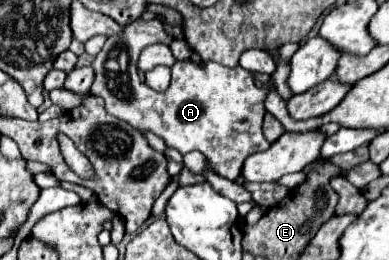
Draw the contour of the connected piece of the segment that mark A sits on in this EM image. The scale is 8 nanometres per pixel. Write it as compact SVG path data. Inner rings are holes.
M141 18L125 24L121 34L109 36L103 50L93 60L95 82L91 94L101 96L107 112L119 120L129 122L141 132L153 130L167 146L177 148L181 154L193 150L201 152L217 174L237 180L245 158L271 146L261 132L269 88L255 86L253 76L241 66L225 68L217 62L187 60L173 64L171 86L167 92L159 94L151 88L147 90L145 82L139 80L137 62L145 47L160 41L169 45L173 37L165 32L159 20L147 22Z

